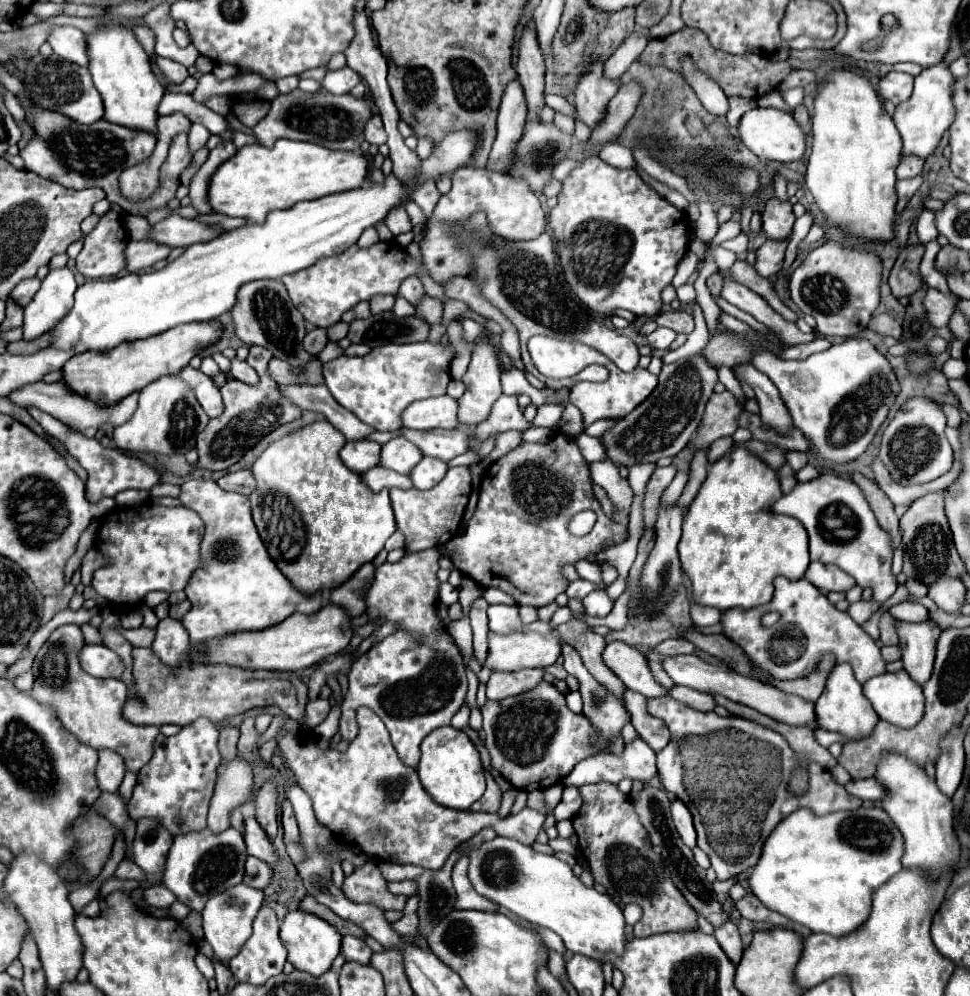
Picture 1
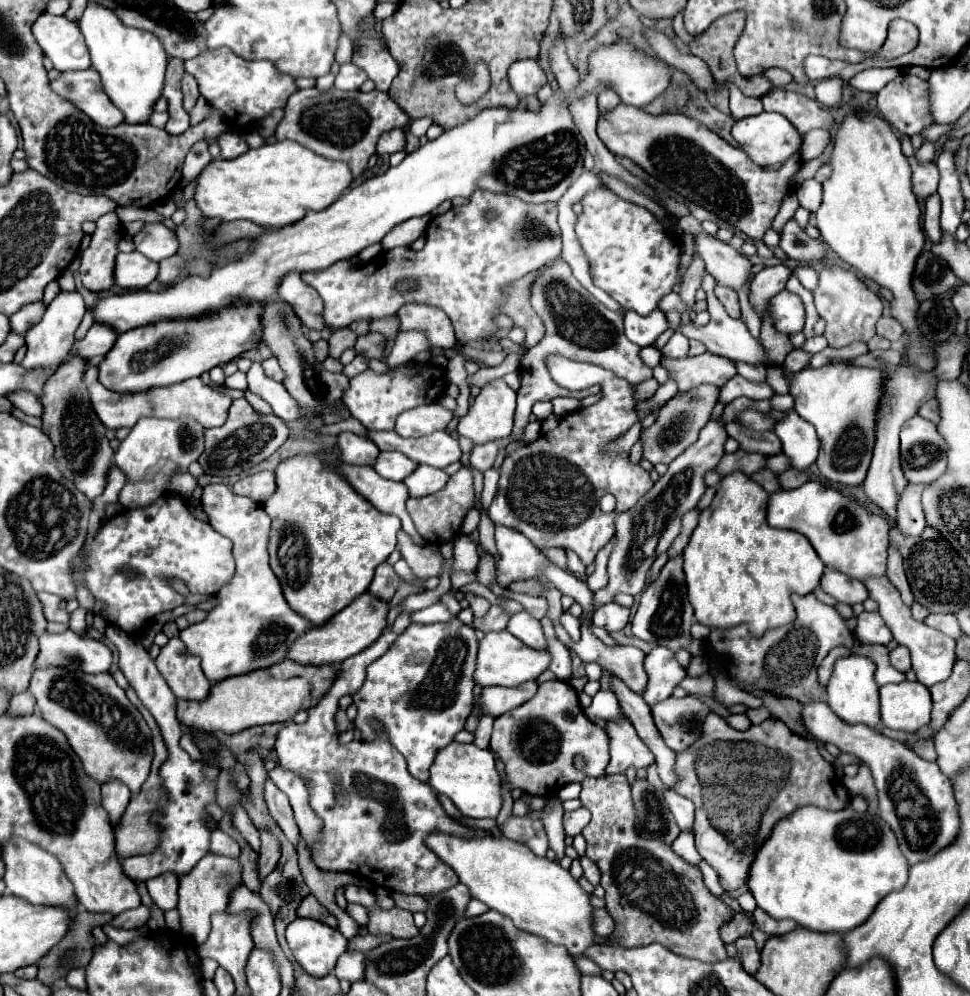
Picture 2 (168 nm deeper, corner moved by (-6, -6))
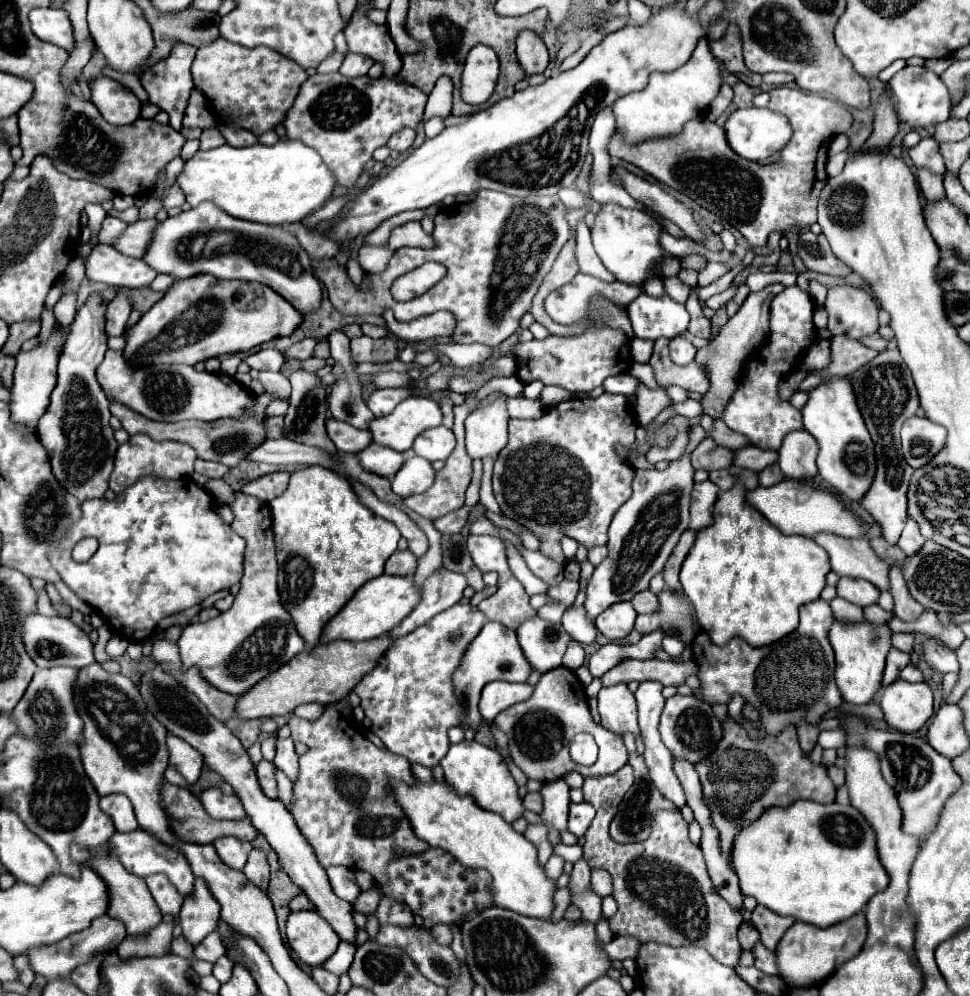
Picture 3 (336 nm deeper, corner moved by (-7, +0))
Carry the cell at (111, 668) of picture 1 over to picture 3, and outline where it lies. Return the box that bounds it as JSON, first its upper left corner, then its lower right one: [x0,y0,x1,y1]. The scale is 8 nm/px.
[21,614,95,668]

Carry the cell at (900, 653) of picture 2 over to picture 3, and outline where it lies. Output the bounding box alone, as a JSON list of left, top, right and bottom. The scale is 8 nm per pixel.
[883,648,911,688]

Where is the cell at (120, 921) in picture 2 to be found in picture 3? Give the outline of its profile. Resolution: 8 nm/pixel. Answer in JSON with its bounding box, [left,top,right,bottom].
[27,914,127,980]

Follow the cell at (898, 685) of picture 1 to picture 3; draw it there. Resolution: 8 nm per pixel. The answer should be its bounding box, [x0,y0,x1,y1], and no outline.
[881,680,933,732]

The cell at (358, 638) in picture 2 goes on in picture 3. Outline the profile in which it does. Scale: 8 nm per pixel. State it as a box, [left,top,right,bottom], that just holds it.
[321,574,421,644]

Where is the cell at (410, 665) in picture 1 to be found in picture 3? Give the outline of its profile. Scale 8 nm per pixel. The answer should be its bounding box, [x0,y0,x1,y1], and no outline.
[353,604,485,768]

